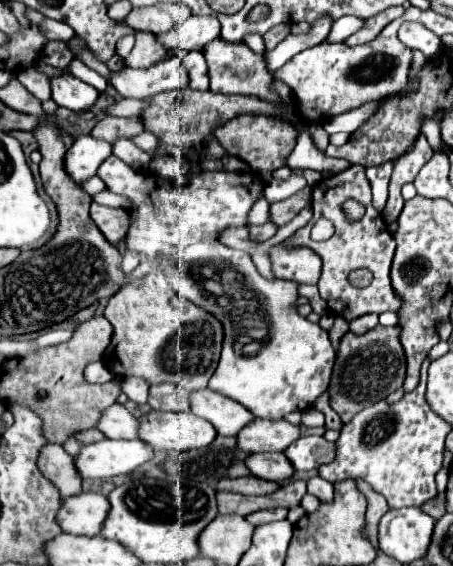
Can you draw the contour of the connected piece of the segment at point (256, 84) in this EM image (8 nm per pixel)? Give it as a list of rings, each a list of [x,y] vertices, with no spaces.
[[[215,38],[205,46],[203,56],[209,66],[209,78],[211,78],[211,90],[221,94],[243,94],[243,96],[257,96],[265,102],[273,102],[277,106],[287,106],[271,88],[273,76],[265,68],[265,54],[253,52],[243,42],[225,42],[223,38]]]

